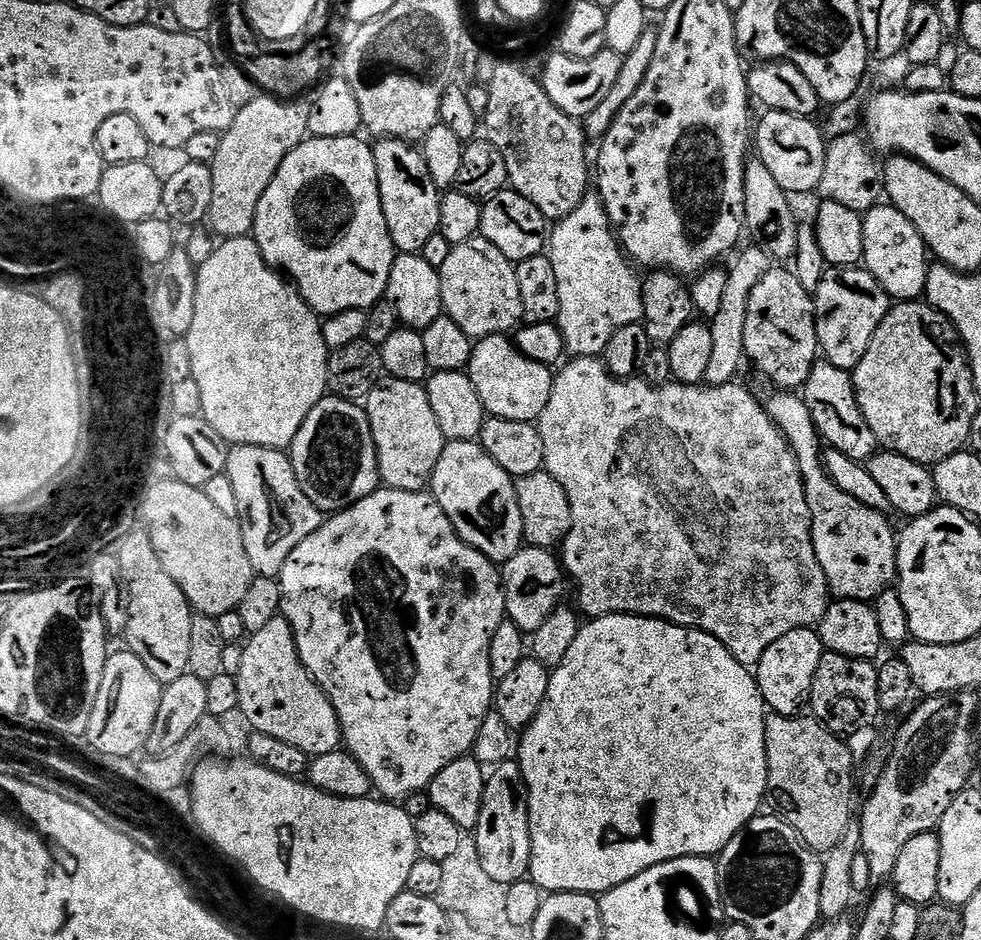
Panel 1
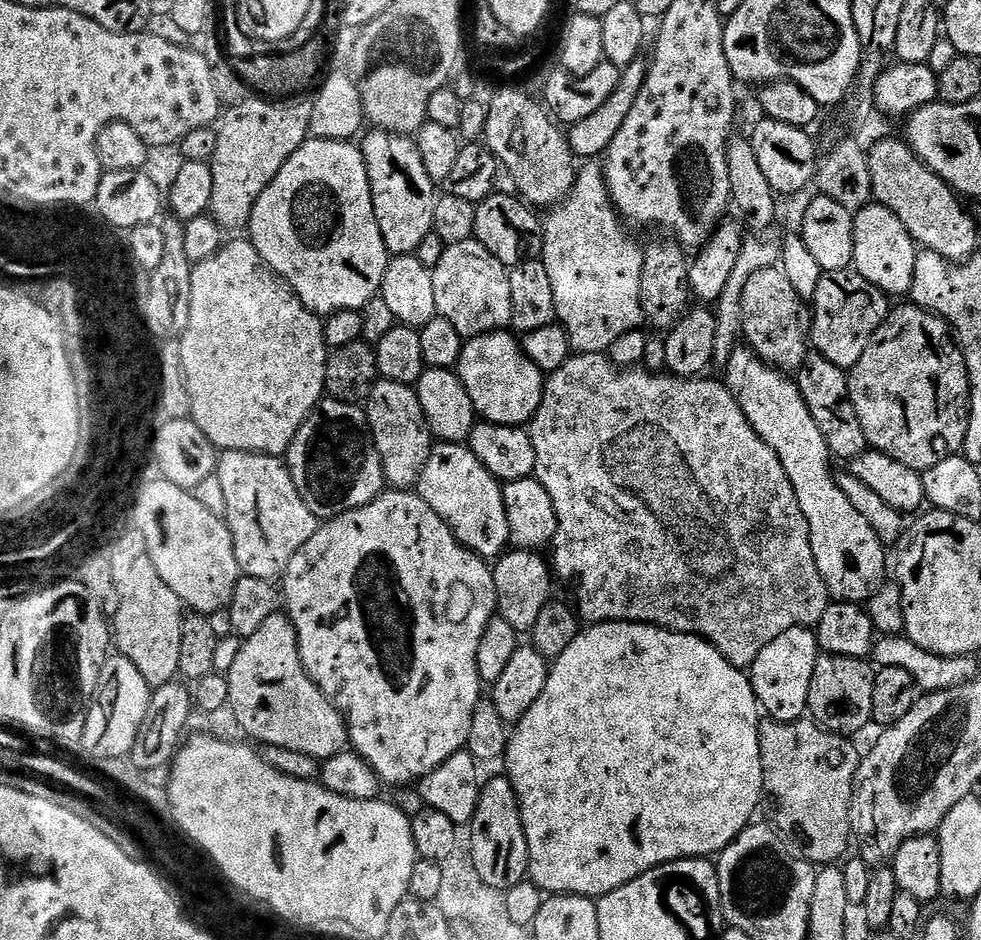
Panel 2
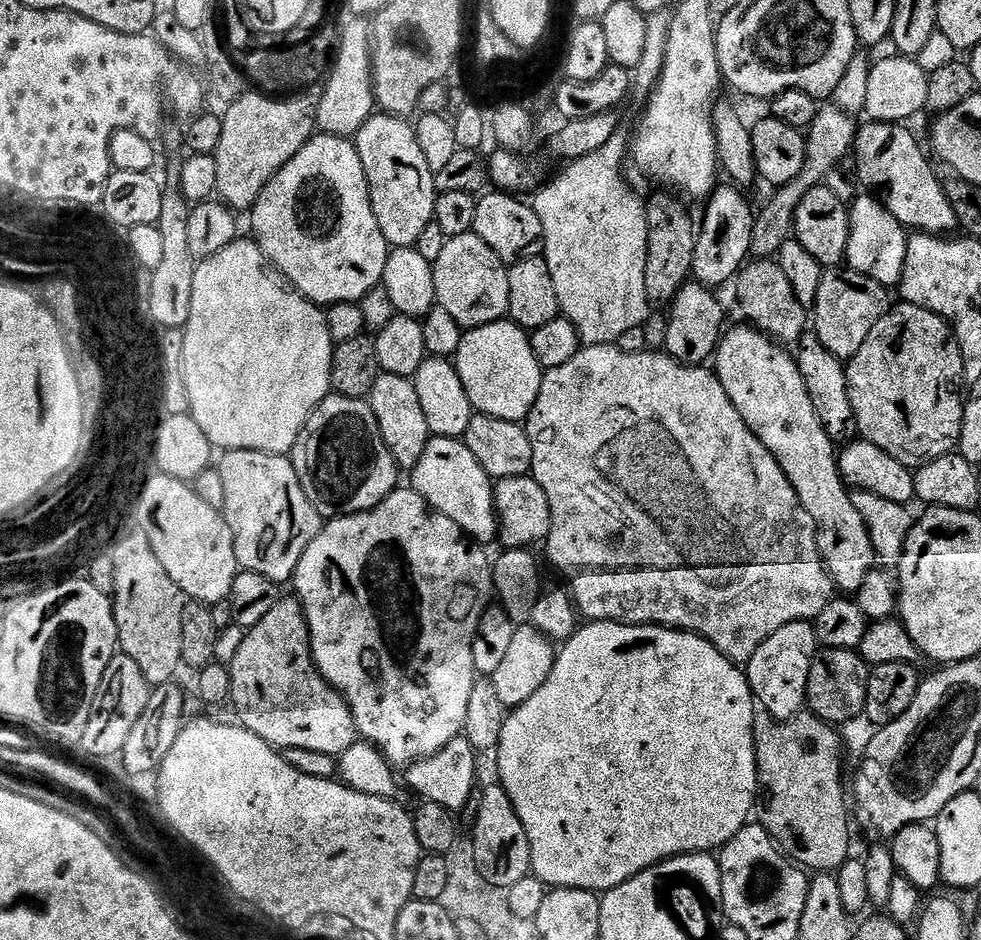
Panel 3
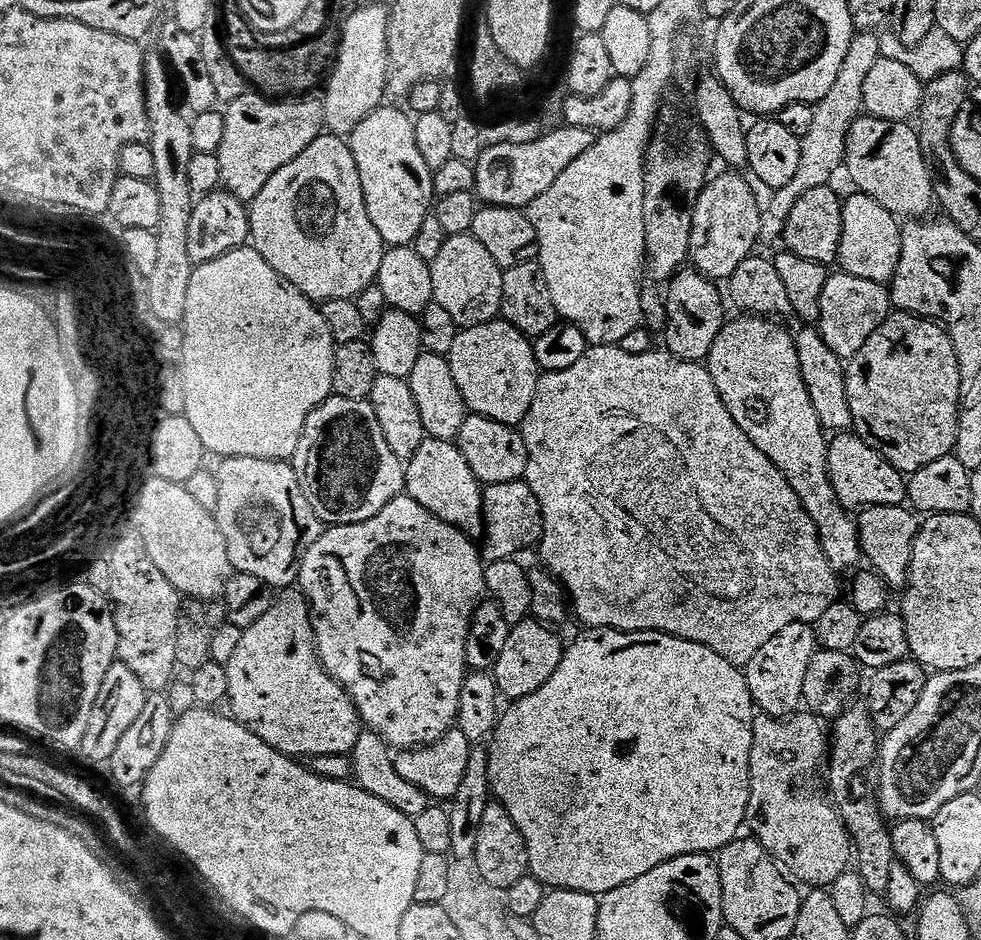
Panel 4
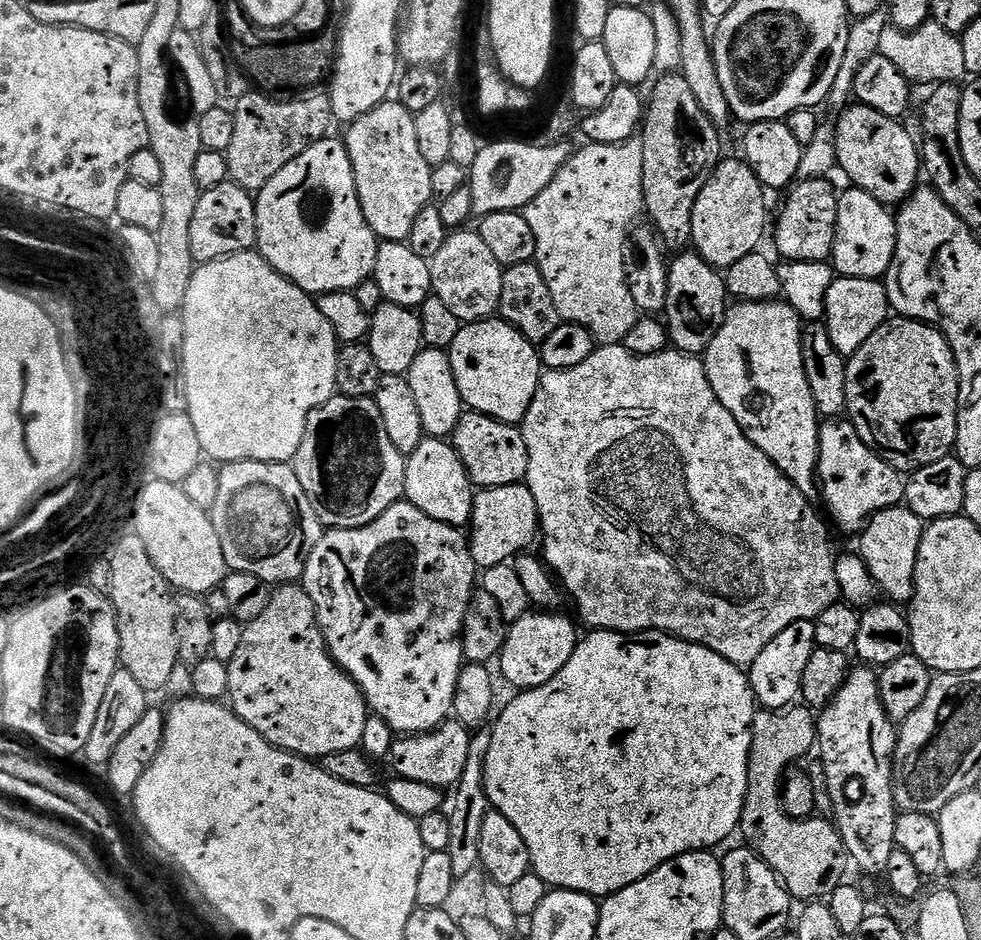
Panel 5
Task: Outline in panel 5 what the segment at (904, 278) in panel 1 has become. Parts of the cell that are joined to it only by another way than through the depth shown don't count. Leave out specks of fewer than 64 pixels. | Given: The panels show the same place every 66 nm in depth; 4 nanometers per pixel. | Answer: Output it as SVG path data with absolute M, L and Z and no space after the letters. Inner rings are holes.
M852 186L849 189L849 192L839 193L838 222L830 263L840 276L880 280L888 275L888 267L894 258L895 215L861 188Z

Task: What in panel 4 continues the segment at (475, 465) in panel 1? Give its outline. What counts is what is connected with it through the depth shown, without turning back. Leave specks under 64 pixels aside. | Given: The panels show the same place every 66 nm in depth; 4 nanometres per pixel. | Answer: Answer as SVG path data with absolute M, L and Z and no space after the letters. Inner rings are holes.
M426 438L422 446L418 446L418 454L414 454L412 460L407 461L404 474L406 494L418 502L418 506L426 506L430 514L442 518L450 526L454 526L469 538L480 538L484 535L484 488L480 479L470 470L470 462L462 454L459 443L450 440L433 440Z

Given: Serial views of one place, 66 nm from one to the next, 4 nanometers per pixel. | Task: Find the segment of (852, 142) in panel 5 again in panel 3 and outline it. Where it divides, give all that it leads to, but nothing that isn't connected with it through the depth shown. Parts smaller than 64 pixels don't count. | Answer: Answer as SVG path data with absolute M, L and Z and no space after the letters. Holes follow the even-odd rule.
M868 122L861 127L856 136L854 172L859 183L861 185L864 183L868 187L865 189L878 193L884 207L890 210L890 214L894 214L894 218L898 218L898 222L903 224L905 229L927 232L934 236L955 233L958 225L954 206L950 206L950 198L946 198L941 177L939 175L936 177L936 172L932 169L933 161L929 153L925 152L920 149L915 134L903 123Z

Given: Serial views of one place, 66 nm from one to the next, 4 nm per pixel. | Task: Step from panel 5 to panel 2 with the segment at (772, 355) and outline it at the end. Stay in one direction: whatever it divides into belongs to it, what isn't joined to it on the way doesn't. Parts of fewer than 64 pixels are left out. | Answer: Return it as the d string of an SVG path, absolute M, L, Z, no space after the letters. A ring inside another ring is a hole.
M737 346L733 350L726 371L728 387L736 395L758 435L780 455L782 466L798 494L798 504L802 506L810 526L810 546L831 599L850 604L867 602L886 580L886 544L874 526L870 526L870 522L854 508L854 502L846 498L839 479L835 475L832 477L833 454L802 398L799 383L791 375L761 360L747 346Z

